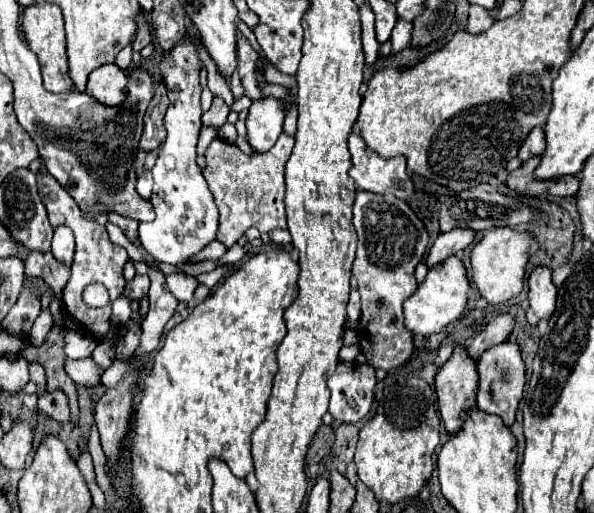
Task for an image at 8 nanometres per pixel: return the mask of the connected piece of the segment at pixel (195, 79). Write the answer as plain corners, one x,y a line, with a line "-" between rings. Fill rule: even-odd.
184,37
160,63
162,79
168,89
170,107
164,117
166,143
162,143
156,165
152,167
154,189
150,203
156,211
152,223
138,225
138,239
142,247
162,263
186,263
190,255
200,253
210,241
214,241
218,231
218,209
214,205
212,193
202,177
200,167
196,165
196,141
202,127
202,109
200,109
200,69
202,63
196,53
196,45

